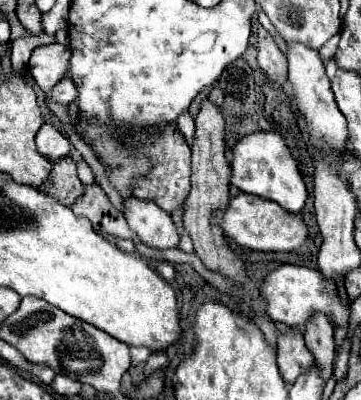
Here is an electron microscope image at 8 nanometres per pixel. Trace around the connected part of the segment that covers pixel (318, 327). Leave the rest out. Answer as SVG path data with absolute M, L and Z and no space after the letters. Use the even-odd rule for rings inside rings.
M323 314L311 316L305 324L305 344L315 356L315 362L321 366L321 378L329 380L333 374L333 354L335 354L335 344L333 344L333 324L327 320Z

